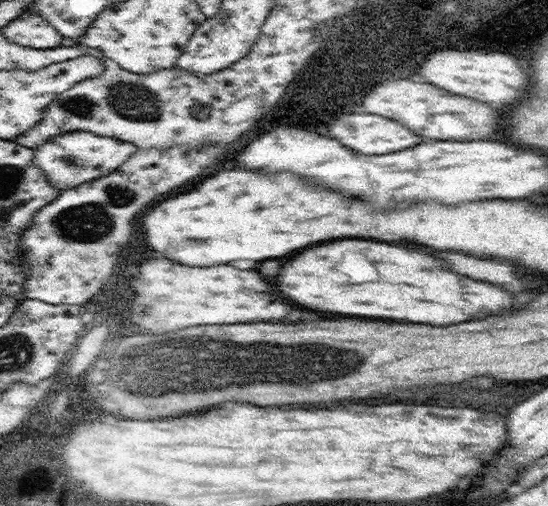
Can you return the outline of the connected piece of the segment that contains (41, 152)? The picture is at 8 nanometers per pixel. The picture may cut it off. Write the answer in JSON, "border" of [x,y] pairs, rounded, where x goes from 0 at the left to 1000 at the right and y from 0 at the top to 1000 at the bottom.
{"border":[[[135,259],[135,263],[113,263],[106,271],[95,271],[91,279],[69,287],[58,294],[62,322],[77,334],[84,346],[84,358],[106,374],[106,381],[142,370],[157,358],[175,358],[186,346],[204,342],[226,318],[234,318],[248,298],[248,287],[237,279],[219,279],[212,271],[186,271],[175,263],[157,259]]]}

